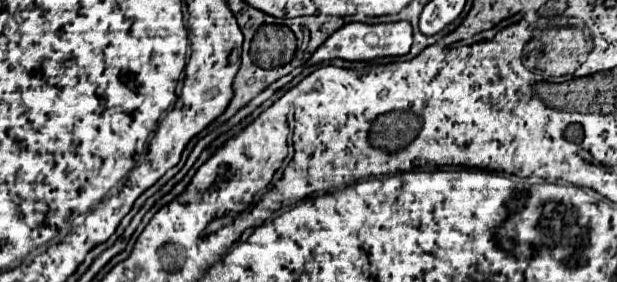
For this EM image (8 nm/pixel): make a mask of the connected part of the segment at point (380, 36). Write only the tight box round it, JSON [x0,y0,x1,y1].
[309,22,413,64]

